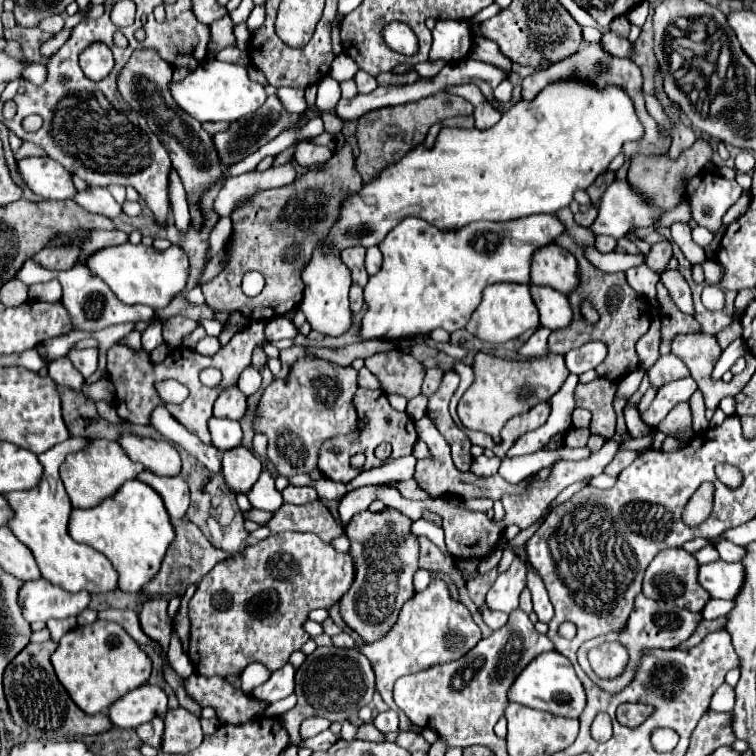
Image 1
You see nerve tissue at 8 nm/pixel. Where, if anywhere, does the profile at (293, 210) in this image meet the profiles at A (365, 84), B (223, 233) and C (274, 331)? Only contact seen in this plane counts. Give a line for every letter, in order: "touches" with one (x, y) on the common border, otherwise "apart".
A: apart
B: touches (232, 230)
C: touches (276, 316)

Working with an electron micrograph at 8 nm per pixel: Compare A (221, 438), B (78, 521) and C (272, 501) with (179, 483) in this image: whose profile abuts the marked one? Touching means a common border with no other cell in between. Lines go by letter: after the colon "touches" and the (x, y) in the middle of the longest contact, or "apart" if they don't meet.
A: apart
B: touches (158, 494)
C: apart

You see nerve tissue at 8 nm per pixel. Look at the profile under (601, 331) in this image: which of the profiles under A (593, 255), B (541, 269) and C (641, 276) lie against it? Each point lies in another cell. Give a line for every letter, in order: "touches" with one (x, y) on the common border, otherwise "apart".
A: touches (597, 266)
B: touches (577, 263)
C: touches (634, 288)

